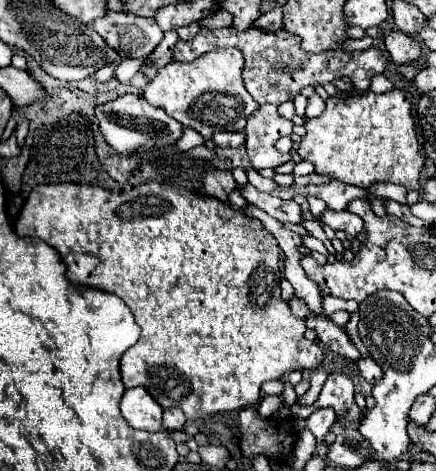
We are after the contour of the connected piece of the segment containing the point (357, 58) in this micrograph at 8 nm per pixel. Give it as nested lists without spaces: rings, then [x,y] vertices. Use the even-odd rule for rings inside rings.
[[[202,27],[196,37],[182,41],[178,39],[174,47],[174,61],[192,61],[204,55],[204,51],[232,45],[244,53],[244,69],[242,79],[246,91],[260,103],[274,103],[280,105],[284,101],[292,101],[302,87],[316,85],[316,83],[330,83],[334,79],[340,79],[342,75],[348,75],[352,79],[354,89],[366,91],[370,85],[370,79],[374,75],[380,75],[386,69],[388,60],[382,52],[375,47],[366,51],[324,51],[324,53],[308,53],[300,47],[300,37],[290,35],[290,31],[262,31],[256,27],[250,27],[246,31],[236,31],[234,27],[222,27],[222,29],[206,29]]]

